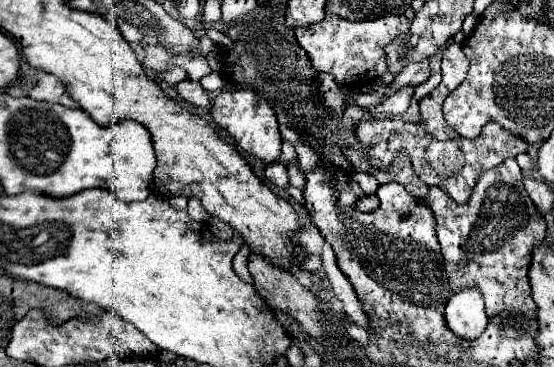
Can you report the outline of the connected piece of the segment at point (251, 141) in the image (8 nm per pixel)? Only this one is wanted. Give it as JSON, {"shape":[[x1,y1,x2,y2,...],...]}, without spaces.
{"shape":[[240,88,240,90,234,90,234,92,220,92,214,96,212,100,212,108,210,108,210,114,212,114,212,120,224,128,234,140,236,144,256,156,258,160,262,162,276,162,282,154,282,138,280,138,280,130,278,130,278,120,276,120,276,114,272,110,272,106,262,100,262,96,258,96,254,90,248,90,248,88]]}

